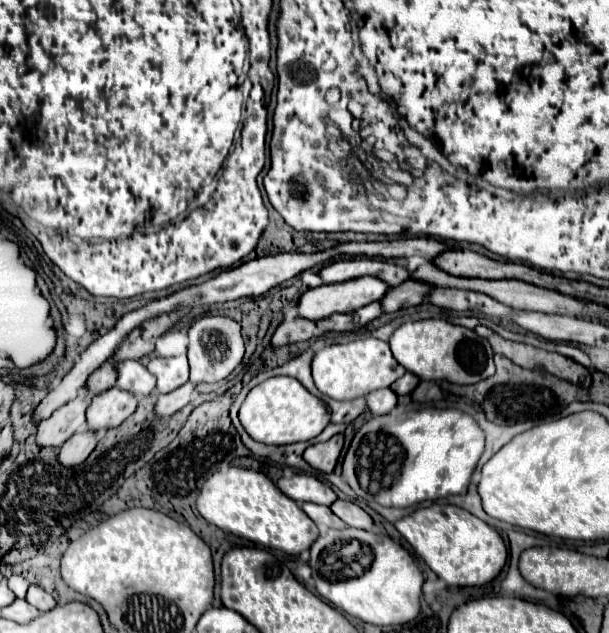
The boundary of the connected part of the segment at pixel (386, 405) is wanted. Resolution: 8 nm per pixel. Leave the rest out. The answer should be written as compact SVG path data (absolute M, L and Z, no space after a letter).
M381 388L381 390L375 390L367 396L367 404L373 414L387 414L395 408L397 394L391 388Z

